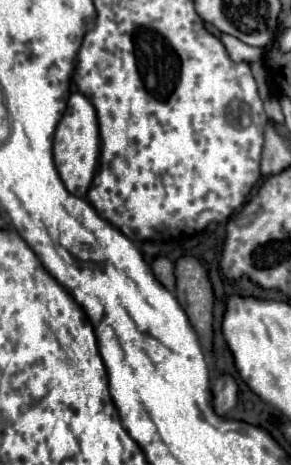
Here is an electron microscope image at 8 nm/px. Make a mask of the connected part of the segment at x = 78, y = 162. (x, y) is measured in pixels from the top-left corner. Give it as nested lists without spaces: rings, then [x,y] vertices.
[[[73,93],[67,103],[67,113],[59,121],[57,131],[55,131],[55,139],[53,139],[55,167],[57,167],[59,177],[65,183],[69,193],[83,197],[83,199],[87,197],[89,185],[95,177],[97,157],[99,157],[99,123],[95,117],[95,107],[81,93]]]

